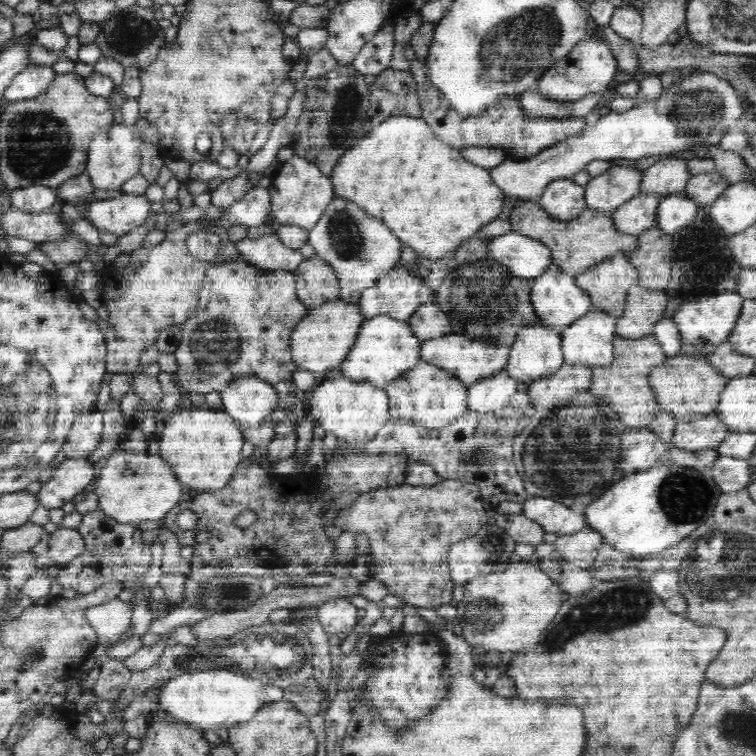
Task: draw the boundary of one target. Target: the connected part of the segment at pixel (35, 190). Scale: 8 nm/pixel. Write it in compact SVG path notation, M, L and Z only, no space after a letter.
M28 185L11 192L12 207L32 214L50 210L58 200L56 189L41 185Z

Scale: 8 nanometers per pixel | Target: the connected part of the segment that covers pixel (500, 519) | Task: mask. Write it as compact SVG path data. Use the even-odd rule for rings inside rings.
M522 513L519 514L495 514L496 522L517 543L538 545L543 541L545 530L533 520Z

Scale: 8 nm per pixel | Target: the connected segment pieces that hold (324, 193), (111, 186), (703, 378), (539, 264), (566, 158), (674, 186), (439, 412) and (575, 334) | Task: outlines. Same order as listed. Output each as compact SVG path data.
M296 155L271 171L271 175L272 184L267 190L272 204L272 223L279 227L290 225L312 230L335 197L331 179L314 163Z
M114 123L109 128L97 130L93 140L90 141L85 170L94 189L118 191L130 178L139 174L140 143L136 133L132 132L132 129L124 123Z
M680 354L668 357L666 362L654 367L647 379L660 410L673 414L678 423L695 416L710 414L718 406L721 392L730 380L706 357L697 359Z
M516 231L492 237L488 247L490 258L507 266L520 278L535 279L553 262L553 252L546 244Z
M692 72L680 86L664 92L660 100L650 100L620 113L611 111L601 116L593 126L588 125L578 136L549 146L530 160L507 158L489 169L490 177L506 197L517 198L521 203L539 203L548 184L555 179L572 179L594 160L626 158L635 161L644 156L667 156L670 152L696 150L704 144L716 144L728 129L740 128L746 111L738 92L728 80L724 82L711 72Z
M668 157L642 170L645 177L642 178L641 193L666 197L685 191L688 179L692 178L686 169L687 161L682 157Z
M420 361L386 386L390 419L402 419L422 428L448 426L467 410L467 386L444 367Z
M592 310L572 322L561 333L564 364L608 366L614 360L614 339L618 318Z

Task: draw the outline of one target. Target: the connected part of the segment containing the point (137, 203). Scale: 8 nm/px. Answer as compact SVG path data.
M122 193L118 198L92 202L83 219L97 230L112 232L119 238L143 225L151 214L150 208L151 203L146 196Z

